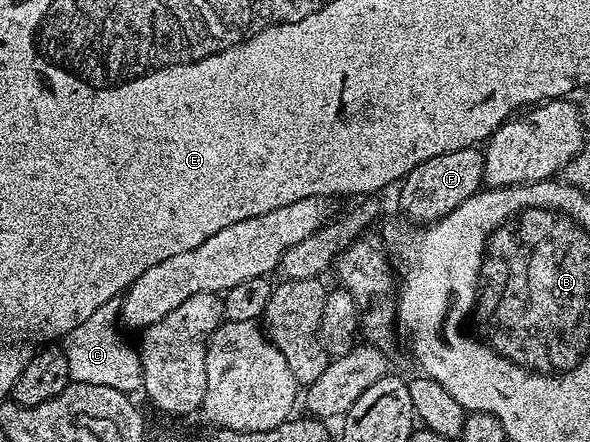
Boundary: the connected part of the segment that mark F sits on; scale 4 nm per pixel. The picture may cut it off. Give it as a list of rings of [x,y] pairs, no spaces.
[[[483,148],[446,151],[446,155],[434,155],[434,159],[426,159],[426,163],[418,163],[414,171],[406,174],[404,180],[399,182],[400,194],[397,195],[396,201],[413,226],[427,227],[432,222],[440,221],[446,215],[450,215],[454,207],[466,203],[466,199],[480,192],[483,185]]]

